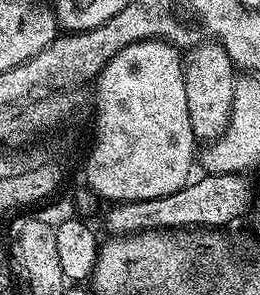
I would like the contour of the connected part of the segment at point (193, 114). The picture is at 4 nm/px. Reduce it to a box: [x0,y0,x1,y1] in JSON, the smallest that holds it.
[184,42,236,141]

